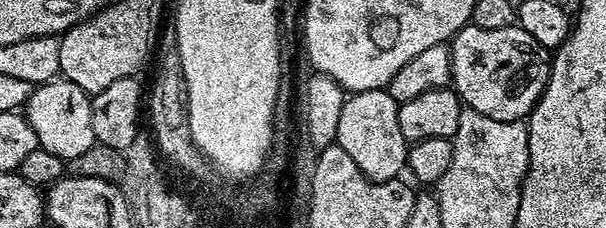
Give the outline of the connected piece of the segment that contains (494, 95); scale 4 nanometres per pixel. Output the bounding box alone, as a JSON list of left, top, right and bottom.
[451,25,552,121]

